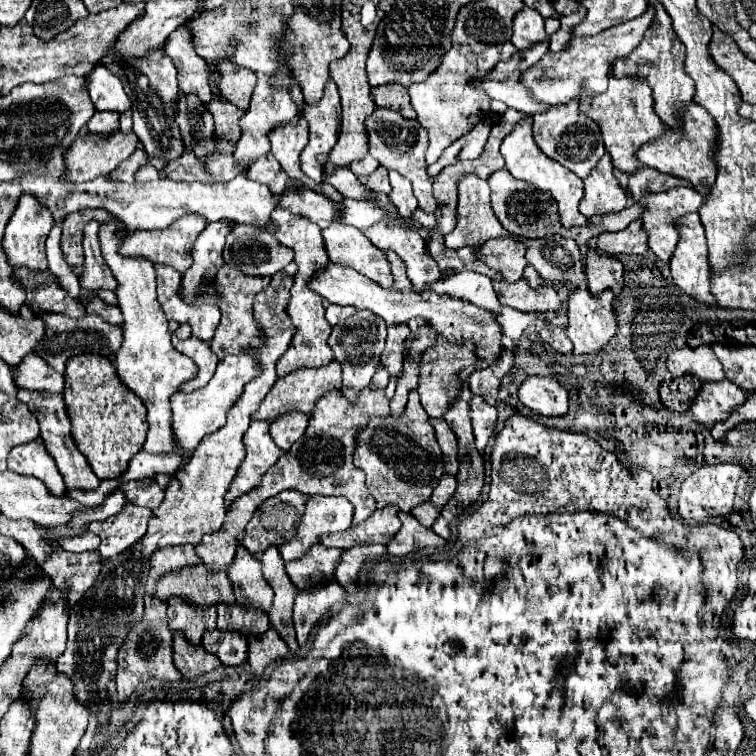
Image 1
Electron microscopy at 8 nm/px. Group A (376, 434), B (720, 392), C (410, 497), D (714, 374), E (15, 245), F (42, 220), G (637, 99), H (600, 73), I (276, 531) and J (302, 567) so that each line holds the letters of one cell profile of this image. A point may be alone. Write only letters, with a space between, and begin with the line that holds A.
A C
B
D
E F
G
H
I
J

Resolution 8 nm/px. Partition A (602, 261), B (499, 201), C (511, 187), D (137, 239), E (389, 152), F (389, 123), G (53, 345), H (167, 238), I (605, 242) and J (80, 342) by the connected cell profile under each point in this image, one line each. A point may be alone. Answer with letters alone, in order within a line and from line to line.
A
B C
D H
E F
G J
I

